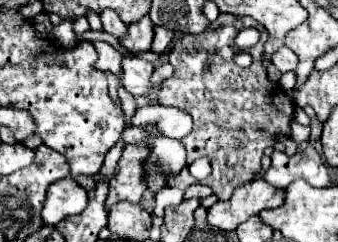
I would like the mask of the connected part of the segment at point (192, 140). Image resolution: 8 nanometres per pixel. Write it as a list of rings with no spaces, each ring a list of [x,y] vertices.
[[[220,24],[202,34],[186,34],[178,38],[168,54],[174,76],[164,80],[158,102],[188,112],[194,118],[192,132],[182,138],[188,152],[188,162],[206,156],[212,172],[202,184],[210,186],[218,200],[228,200],[236,186],[246,184],[260,172],[260,158],[264,148],[272,146],[274,134],[290,134],[290,120],[294,102],[284,94],[278,84],[272,84],[260,64],[264,44],[268,40],[266,28],[258,28],[262,38],[256,46],[248,48],[252,56],[250,68],[240,68],[234,62],[238,48],[232,40],[238,34],[234,24]]]

